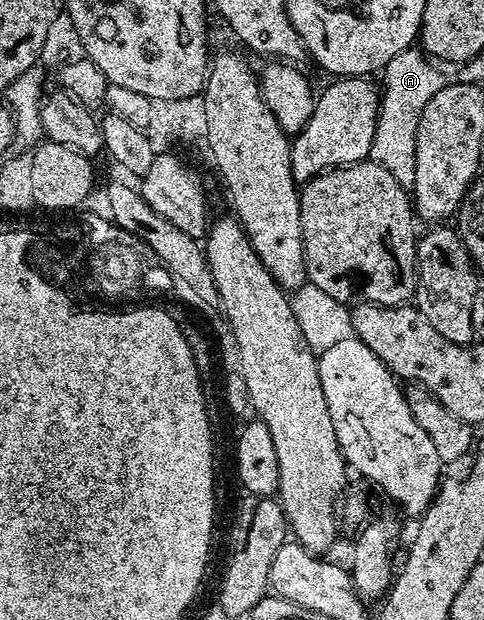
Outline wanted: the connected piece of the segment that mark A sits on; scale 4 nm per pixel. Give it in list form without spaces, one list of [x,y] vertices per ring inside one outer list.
[[[411,48],[400,52],[400,56],[392,56],[384,71],[386,79],[380,82],[378,119],[376,132],[372,136],[370,158],[388,168],[399,184],[407,188],[413,187],[416,180],[416,132],[422,109],[448,81],[448,75],[433,65],[437,66],[421,49]]]

